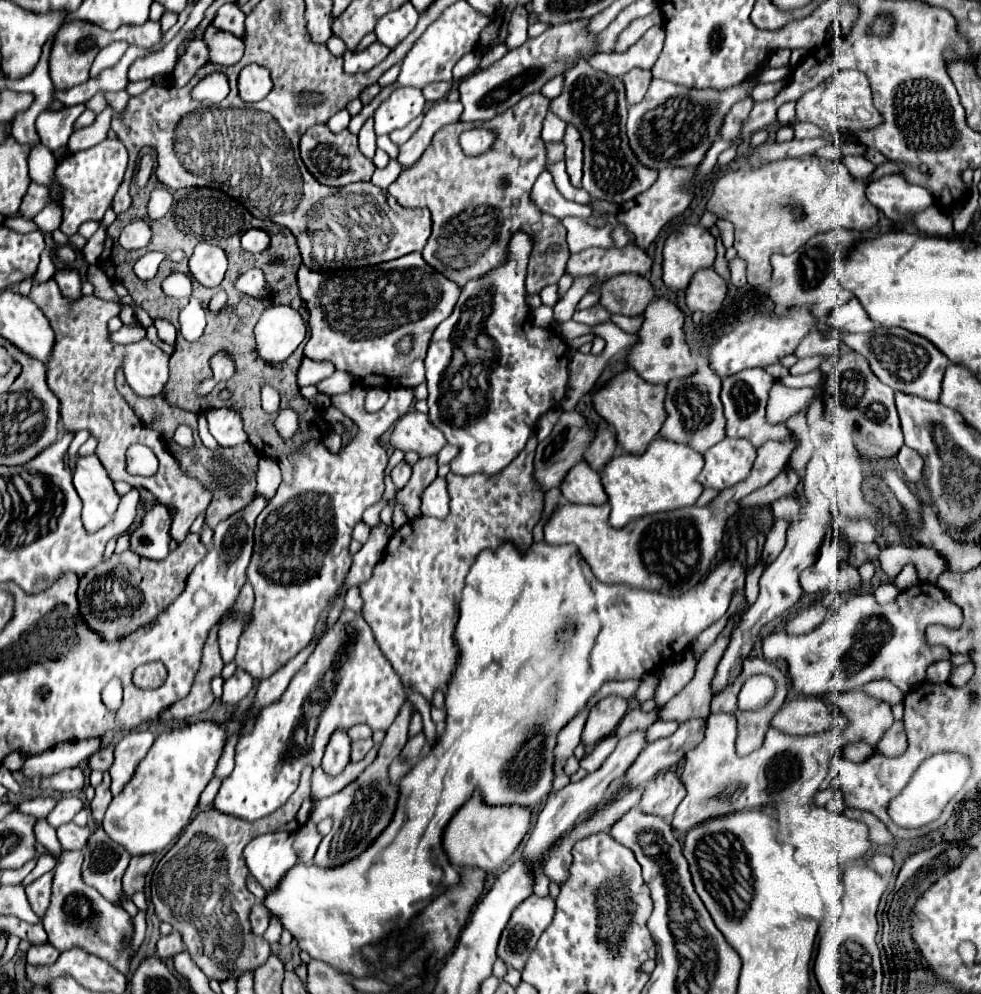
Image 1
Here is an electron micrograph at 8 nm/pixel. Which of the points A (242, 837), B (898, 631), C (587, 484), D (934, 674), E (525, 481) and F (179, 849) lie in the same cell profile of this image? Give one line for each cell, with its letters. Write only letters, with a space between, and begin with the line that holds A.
A F
B
C
D
E

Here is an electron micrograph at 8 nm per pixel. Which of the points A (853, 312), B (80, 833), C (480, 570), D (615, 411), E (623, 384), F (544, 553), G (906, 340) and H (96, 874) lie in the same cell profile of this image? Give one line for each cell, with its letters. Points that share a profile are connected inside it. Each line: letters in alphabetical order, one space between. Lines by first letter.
A
B
C F
D E
G
H

